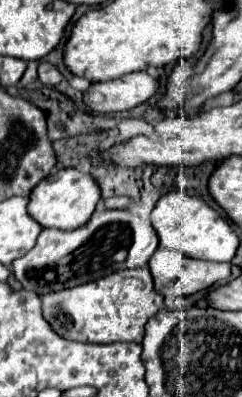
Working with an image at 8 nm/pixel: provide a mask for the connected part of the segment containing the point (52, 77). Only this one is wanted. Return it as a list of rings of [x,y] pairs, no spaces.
[[[42,62],[42,64],[38,66],[38,78],[40,78],[40,82],[46,84],[46,86],[56,86],[56,84],[62,82],[64,76],[60,74],[60,70],[58,70],[54,64]]]

